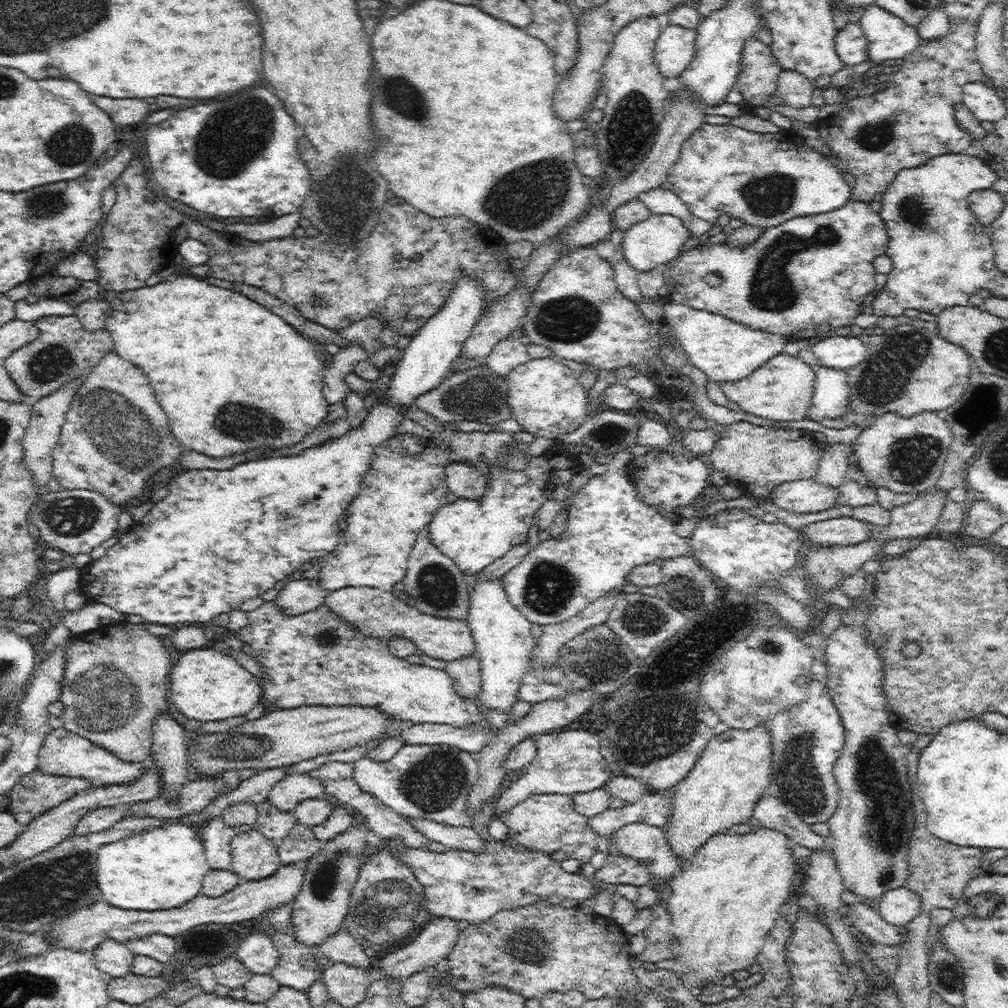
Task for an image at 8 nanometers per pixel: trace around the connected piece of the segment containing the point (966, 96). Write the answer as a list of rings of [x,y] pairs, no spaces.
[[[970,82],[963,87],[962,103],[979,121],[997,122],[1006,115],[1006,107],[992,86]]]

